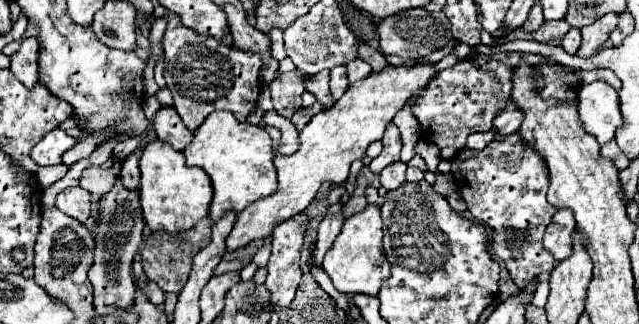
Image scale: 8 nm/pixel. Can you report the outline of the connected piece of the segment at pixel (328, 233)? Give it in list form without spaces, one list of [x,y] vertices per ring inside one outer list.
[[[336,203],[336,205],[330,205],[326,217],[322,219],[320,227],[318,227],[318,239],[316,239],[316,249],[312,253],[312,265],[320,265],[322,267],[322,257],[326,255],[326,251],[330,249],[334,237],[340,233],[342,229],[342,205]]]

